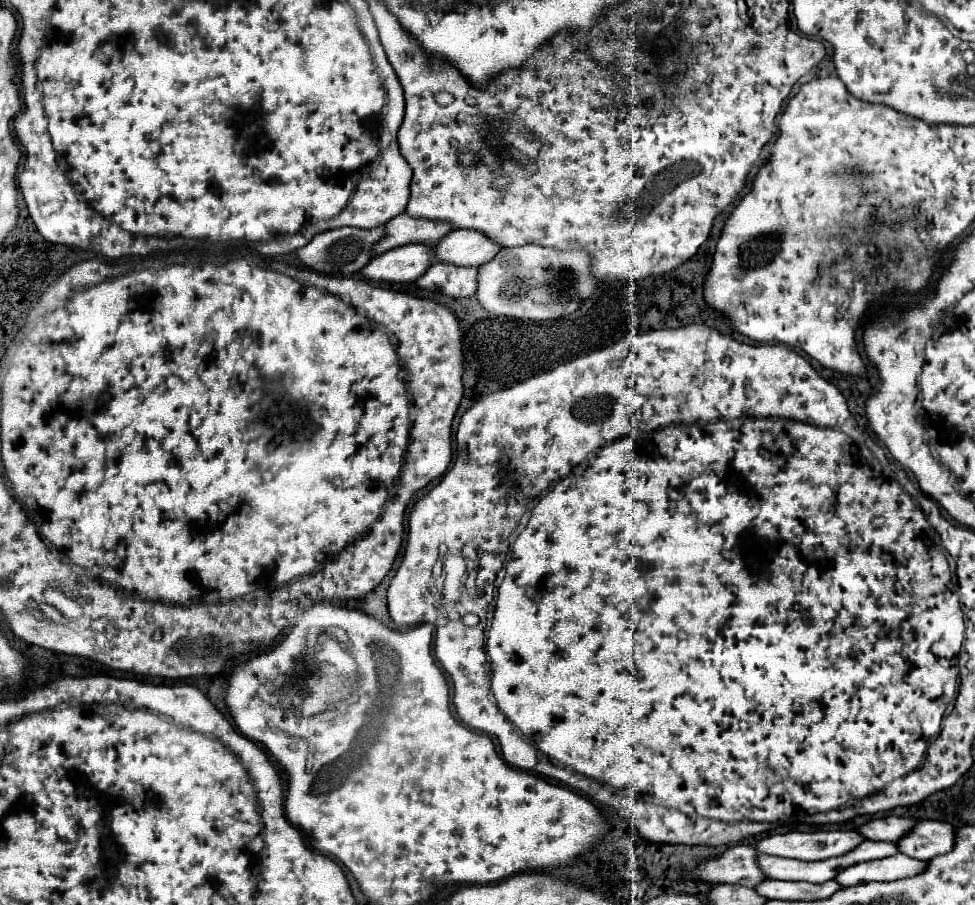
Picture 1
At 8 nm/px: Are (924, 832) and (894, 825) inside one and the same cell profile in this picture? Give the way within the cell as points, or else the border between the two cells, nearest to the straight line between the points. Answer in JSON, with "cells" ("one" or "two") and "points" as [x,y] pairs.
{"cells":"two","points":[[898,843],[899,841],[901,841],[902,838],[906,837],[906,834],[910,833],[910,830],[914,829],[914,826],[917,826],[919,819]]}

